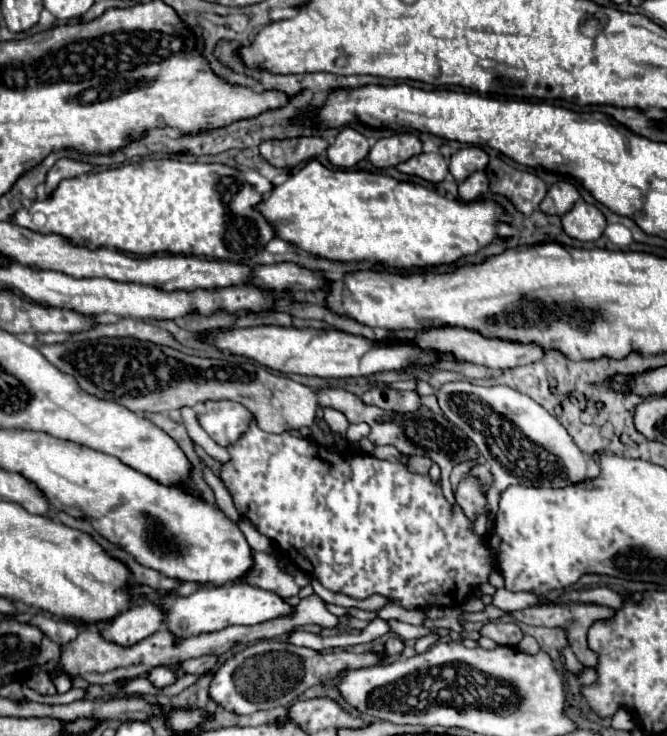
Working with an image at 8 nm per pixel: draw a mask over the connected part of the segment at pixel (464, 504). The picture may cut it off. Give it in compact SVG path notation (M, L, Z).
M470 476L462 478L454 496L456 496L456 504L462 508L464 516L470 522L476 520L476 516L486 510L486 496L482 496L478 484L474 484L474 480L470 480Z

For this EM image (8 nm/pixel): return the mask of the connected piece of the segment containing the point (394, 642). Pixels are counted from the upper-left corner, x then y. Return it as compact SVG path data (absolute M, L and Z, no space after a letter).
M392 636L392 638L388 638L388 640L386 640L384 648L386 648L386 654L388 654L388 656L400 656L400 654L402 654L402 650L404 650L404 642L402 642L400 638Z

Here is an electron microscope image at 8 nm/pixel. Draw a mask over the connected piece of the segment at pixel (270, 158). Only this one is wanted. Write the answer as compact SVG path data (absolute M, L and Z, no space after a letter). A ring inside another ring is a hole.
M300 136L286 140L266 140L260 146L260 156L272 166L294 168L306 160L316 158L328 148L328 142L320 136Z

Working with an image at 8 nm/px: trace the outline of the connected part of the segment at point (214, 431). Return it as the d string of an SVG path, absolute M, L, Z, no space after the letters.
M208 400L204 402L206 412L198 416L200 426L220 446L234 444L254 420L242 404L232 400Z

